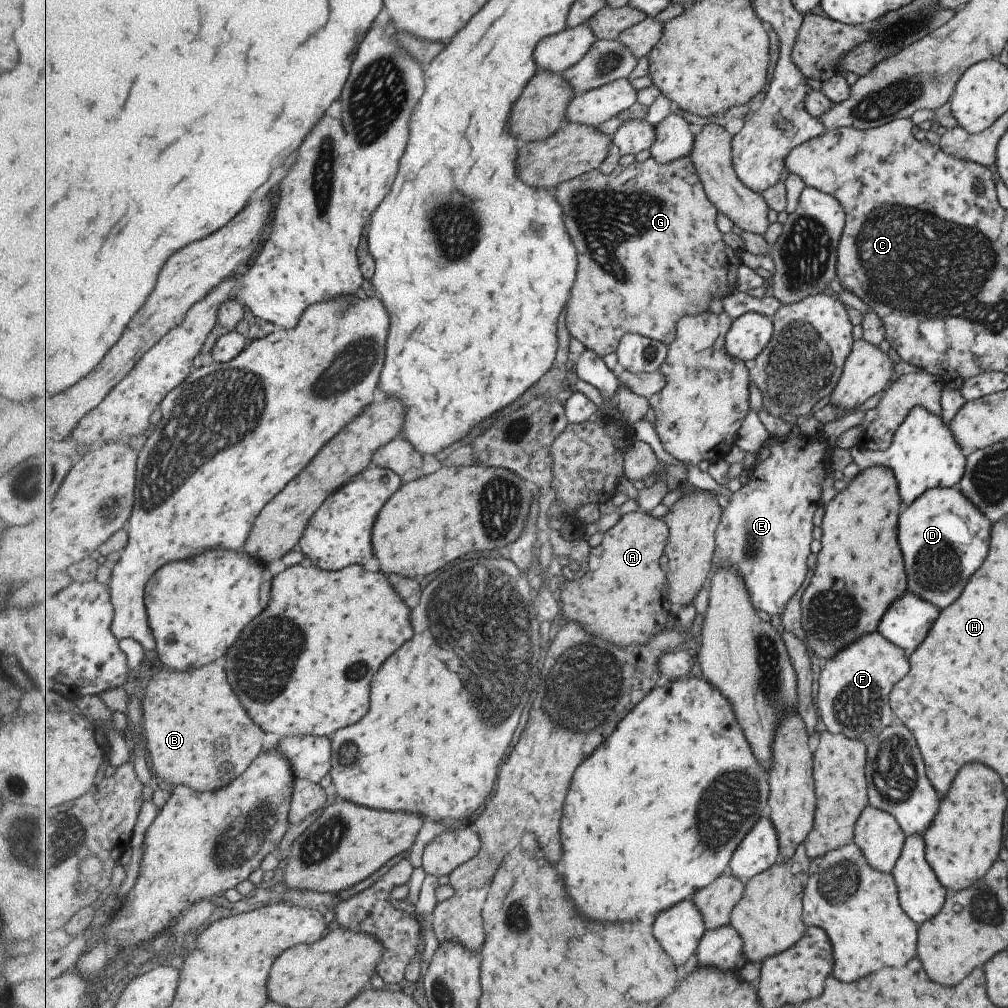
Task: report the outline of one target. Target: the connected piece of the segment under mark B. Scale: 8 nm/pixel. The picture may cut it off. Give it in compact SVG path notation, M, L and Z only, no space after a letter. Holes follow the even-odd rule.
M209 664L191 672L179 672L164 666L152 676L145 690L144 736L151 770L161 781L160 786L189 786L197 792L213 792L239 778L255 758L261 756L266 730L247 714L221 664ZM219 736L235 738L233 746L223 752L225 756L217 756Z

